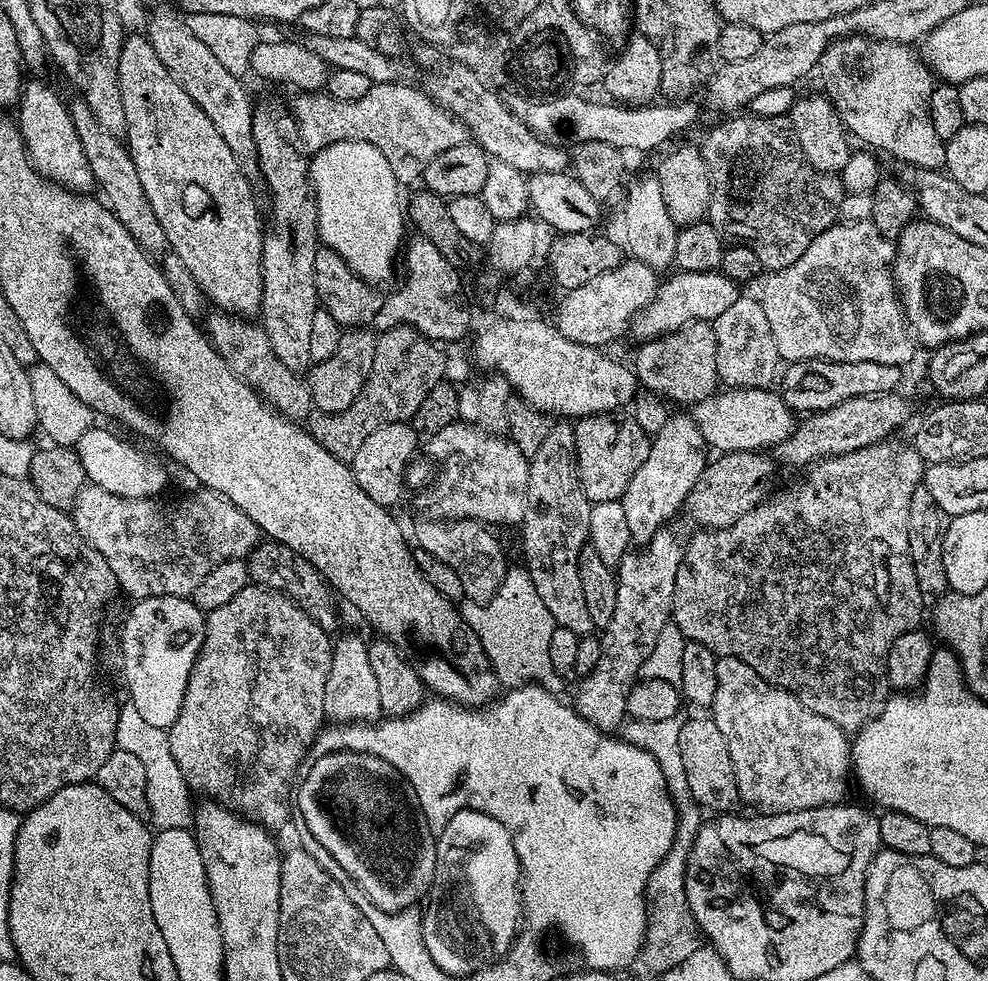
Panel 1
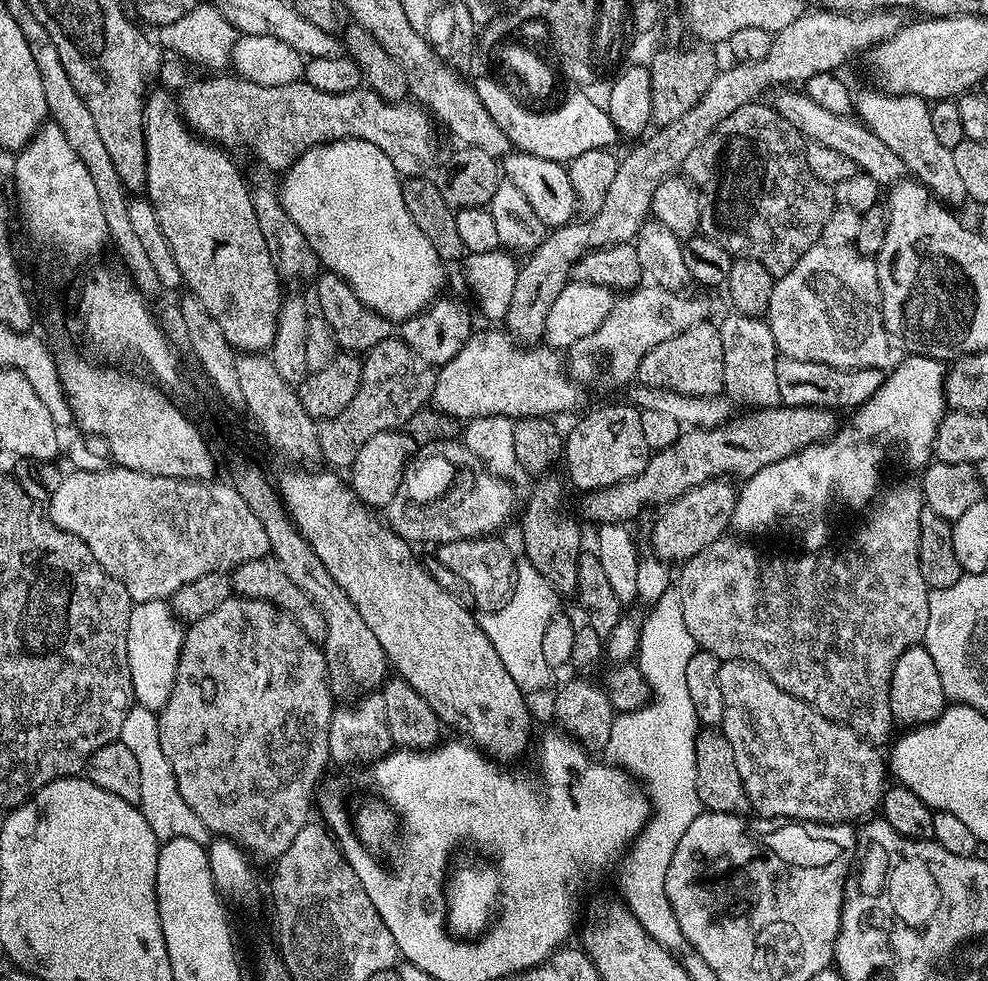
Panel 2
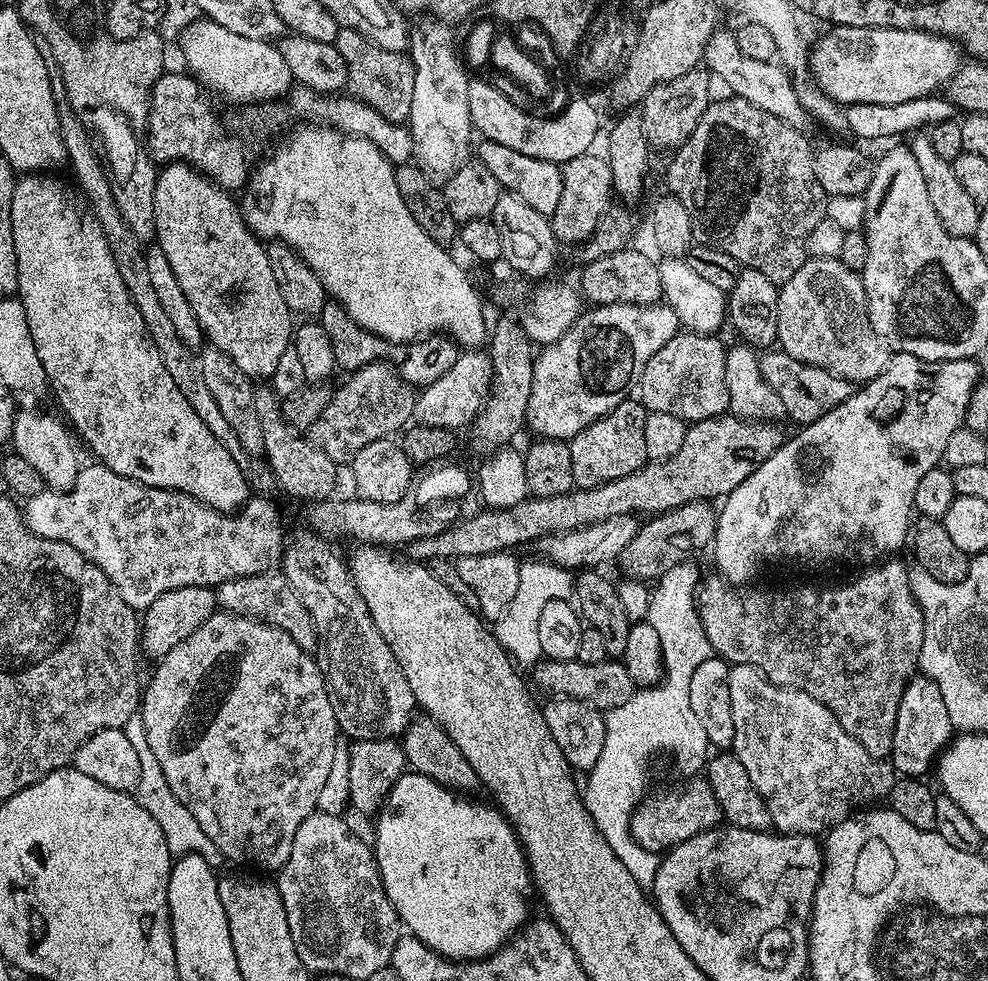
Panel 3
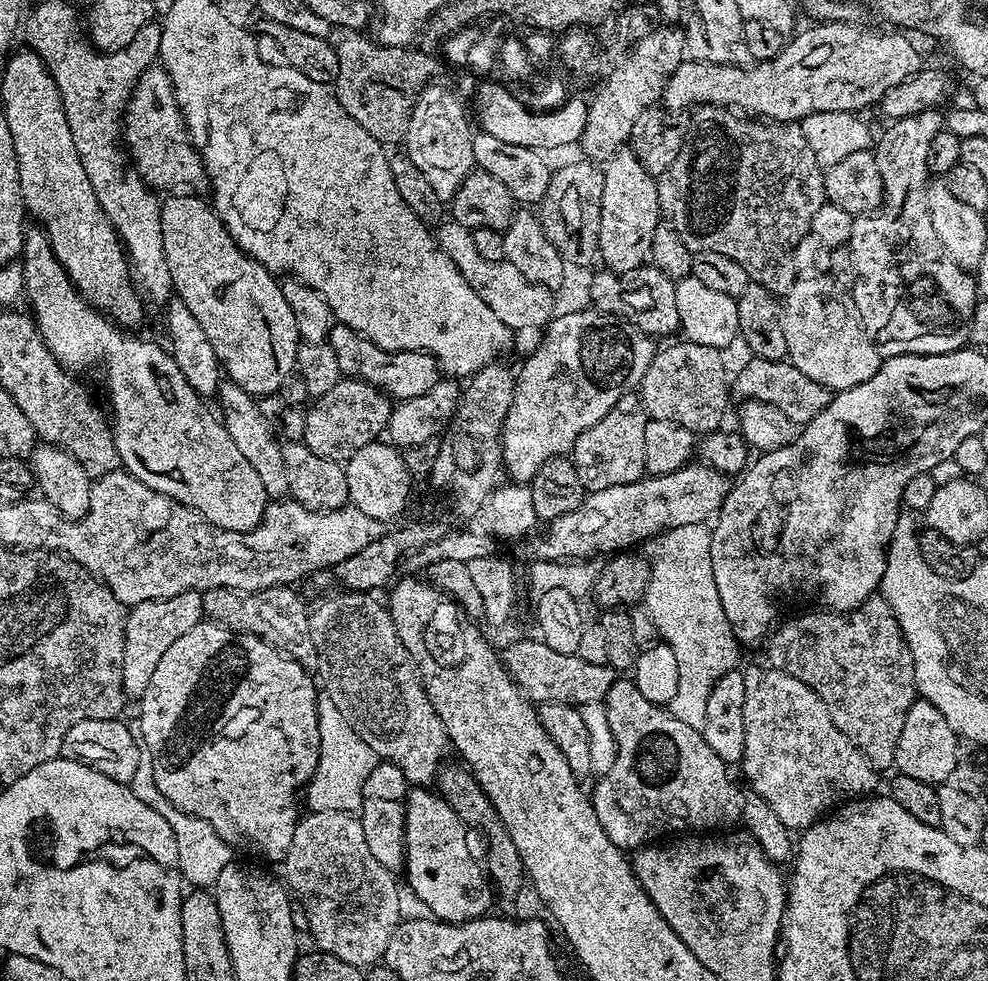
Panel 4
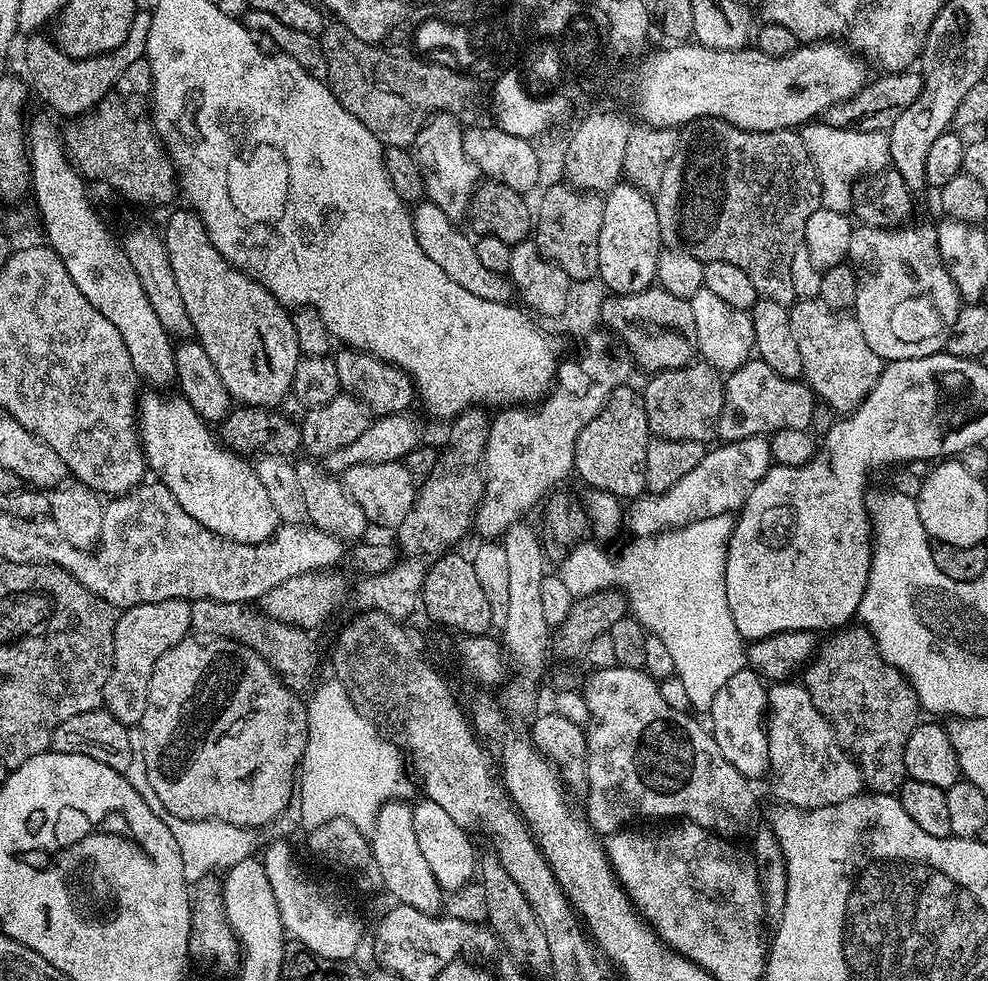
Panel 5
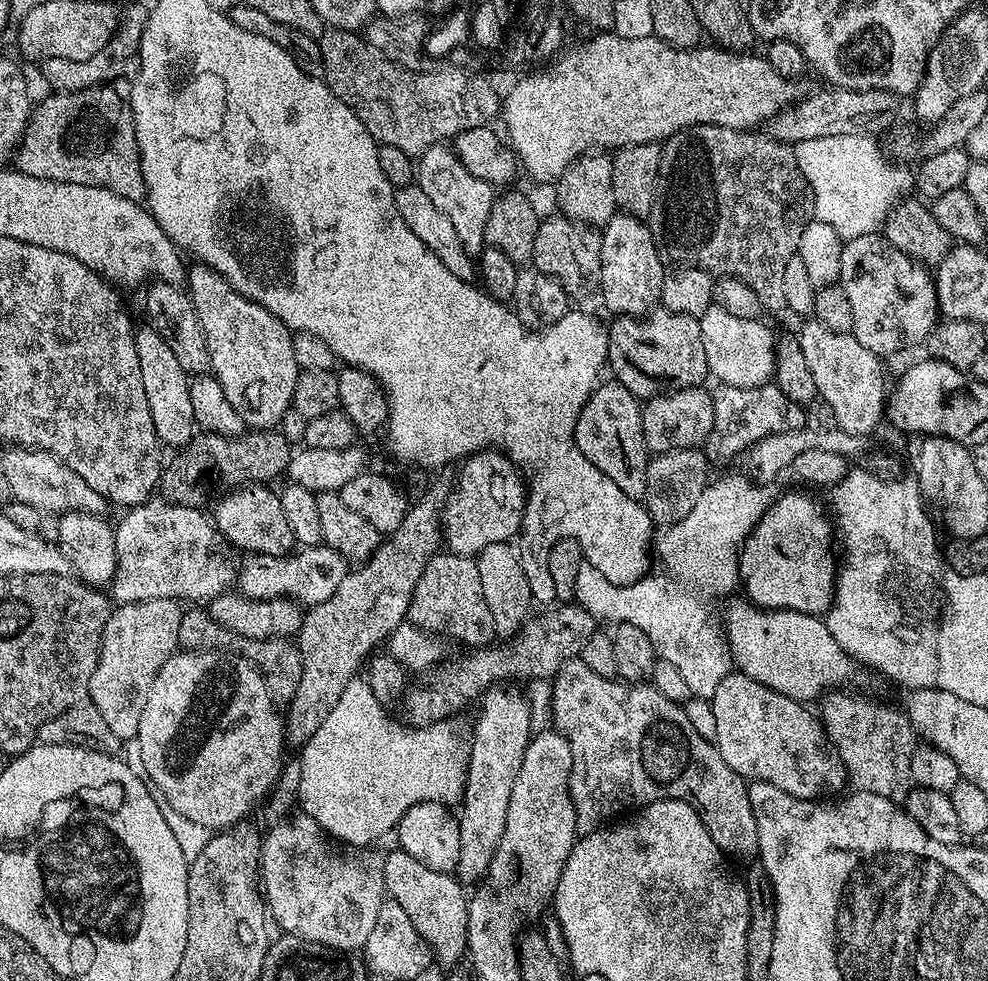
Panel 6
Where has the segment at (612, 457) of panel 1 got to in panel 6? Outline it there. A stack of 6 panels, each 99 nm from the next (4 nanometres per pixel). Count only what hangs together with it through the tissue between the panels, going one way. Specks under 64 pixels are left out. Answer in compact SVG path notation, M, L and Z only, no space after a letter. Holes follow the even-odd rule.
M615 382L597 383L576 423L576 445L622 494L643 501L650 453L642 434L642 404L626 386Z

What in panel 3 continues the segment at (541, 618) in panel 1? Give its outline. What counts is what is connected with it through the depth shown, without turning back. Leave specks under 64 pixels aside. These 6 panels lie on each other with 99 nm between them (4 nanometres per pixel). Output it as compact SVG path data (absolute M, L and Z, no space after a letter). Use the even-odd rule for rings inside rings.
M540 558L535 559L521 563L517 593L514 594L507 613L494 626L496 639L522 666L535 665L543 657L538 635L538 619L542 606L550 601L571 599L575 593L575 577L569 569L559 568L556 564L549 564L548 561Z

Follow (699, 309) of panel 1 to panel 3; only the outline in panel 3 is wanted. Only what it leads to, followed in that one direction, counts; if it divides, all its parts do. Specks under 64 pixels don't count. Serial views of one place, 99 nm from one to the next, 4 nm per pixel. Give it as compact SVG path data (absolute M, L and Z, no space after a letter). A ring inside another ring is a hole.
M663 302L598 304L581 311L576 324L570 326L570 330L566 330L566 334L562 334L562 338L553 344L543 345L532 361L534 378L528 399L527 427L532 427L537 437L570 442L579 432L586 430L590 422L610 414L614 406L629 399L631 392L628 391L639 385L646 362L650 362L650 358L654 358L654 354L658 354L658 350L662 350L662 346L666 346L666 342L670 342L670 338L674 338L679 331L678 314L674 314L672 307Z

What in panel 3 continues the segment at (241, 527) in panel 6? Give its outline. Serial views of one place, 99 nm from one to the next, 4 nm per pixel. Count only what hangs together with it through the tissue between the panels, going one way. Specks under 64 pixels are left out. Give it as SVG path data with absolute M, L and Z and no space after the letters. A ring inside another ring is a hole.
M24 174L17 179L14 186L14 198L10 202L10 230L14 234L14 258L18 258L18 286L16 287L18 299L26 314L26 326L30 330L34 350L42 362L47 387L50 392L52 388L53 394L56 395L61 410L65 412L63 415L67 423L88 443L89 450L96 455L93 457L110 470L114 470L114 474L122 474L122 478L130 478L134 482L151 488L172 488L176 492L185 492L219 512L233 513L243 508L250 499L248 477L244 475L238 462L230 454L230 450L226 450L226 446L222 446L222 442L218 442L218 438L214 438L214 434L206 430L206 422L202 422L202 418L194 414L190 402L186 402L182 390L178 390L174 378L170 378L170 373L162 362L162 354L158 354L158 346L154 346L154 338L150 338L146 330L146 322L142 322L141 312L138 306L134 306L134 298L130 298L122 282L122 274L118 274L118 266L114 266L110 246L106 246L106 234L102 234L102 226L98 226L94 214L85 207L77 193L52 176L55 175Z

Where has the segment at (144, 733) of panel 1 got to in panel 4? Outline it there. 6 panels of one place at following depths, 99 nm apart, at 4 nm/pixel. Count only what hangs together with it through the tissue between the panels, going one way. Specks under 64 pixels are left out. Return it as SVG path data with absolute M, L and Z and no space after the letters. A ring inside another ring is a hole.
M147 754L141 755L138 770L134 770L134 778L130 787L141 802L146 802L146 806L150 806L150 810L162 814L162 818L166 818L166 822L170 822L170 830L174 830L174 842L178 846L178 866L181 877L187 883L189 880L193 889L211 889L215 885L218 874L222 874L222 869L227 864L233 863L233 848L222 838L218 838L218 834L214 830L214 826L210 826L210 822L202 822L202 818L194 818L182 810L178 810L164 797L162 790L158 790L158 786L154 782L154 766L150 766L150 758Z

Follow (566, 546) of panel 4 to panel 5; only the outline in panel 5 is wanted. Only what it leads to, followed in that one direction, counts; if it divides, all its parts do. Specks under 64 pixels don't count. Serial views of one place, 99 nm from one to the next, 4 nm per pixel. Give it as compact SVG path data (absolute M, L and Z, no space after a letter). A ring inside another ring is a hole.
M751 436L741 440L729 440L719 445L721 448L705 451L702 462L690 470L690 474L684 474L670 486L668 492L648 492L643 496L637 496L626 508L626 528L632 531L633 537L657 536L659 532L668 532L671 528L681 528L690 522L698 522L702 518L714 518L735 513L744 504L744 499L754 490L754 486L773 467L774 461L770 454L768 440L764 436Z

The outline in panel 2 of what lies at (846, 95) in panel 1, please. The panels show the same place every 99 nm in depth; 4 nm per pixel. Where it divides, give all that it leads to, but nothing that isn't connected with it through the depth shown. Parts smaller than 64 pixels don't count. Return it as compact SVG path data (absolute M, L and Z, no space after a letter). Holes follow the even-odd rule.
M864 88L860 93L855 93L854 112L860 123L866 125L874 134L878 134L878 138L882 138L882 142L886 142L886 146L890 146L890 150L894 150L894 154L898 154L898 158L902 158L909 173L938 200L948 206L965 203L968 200L968 195L957 173L952 149L942 146L942 142L938 142L938 138L934 135L934 129L930 122L929 101L924 100L921 96L894 96L883 90L875 91L871 92L870 89Z

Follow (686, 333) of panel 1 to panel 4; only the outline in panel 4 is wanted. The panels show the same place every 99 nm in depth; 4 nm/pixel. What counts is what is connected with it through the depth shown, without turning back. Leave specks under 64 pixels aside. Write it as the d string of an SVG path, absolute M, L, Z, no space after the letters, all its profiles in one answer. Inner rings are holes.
M681 339L680 344L668 344L659 349L646 374L640 379L638 395L649 417L662 422L678 422L686 430L697 434L721 431L724 415L728 412L728 392L730 396L730 372L724 369L724 355L714 346L698 346L698 342Z

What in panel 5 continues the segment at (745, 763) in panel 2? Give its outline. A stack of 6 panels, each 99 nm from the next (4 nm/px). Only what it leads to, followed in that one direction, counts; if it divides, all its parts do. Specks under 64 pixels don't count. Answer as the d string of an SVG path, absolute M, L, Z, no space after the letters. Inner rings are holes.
M776 682L767 689L768 691L768 711L766 713L766 731L768 734L768 755L766 759L766 768L772 772L772 792L777 796L781 805L789 808L821 808L822 806L834 806L838 802L846 802L846 798L854 798L865 791L864 779L858 770L858 766L852 761L851 756L836 743L836 736L832 733L832 727L826 722L826 718L816 709L810 694L804 689L803 683L796 682Z

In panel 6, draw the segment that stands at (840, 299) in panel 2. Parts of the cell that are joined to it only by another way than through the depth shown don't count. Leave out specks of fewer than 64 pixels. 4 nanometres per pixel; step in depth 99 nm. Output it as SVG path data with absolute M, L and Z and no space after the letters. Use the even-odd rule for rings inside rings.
M814 318L803 321L798 329L802 355L814 374L818 397L828 403L836 424L848 436L868 436L886 416L886 388L884 392L884 364L851 332L835 332Z

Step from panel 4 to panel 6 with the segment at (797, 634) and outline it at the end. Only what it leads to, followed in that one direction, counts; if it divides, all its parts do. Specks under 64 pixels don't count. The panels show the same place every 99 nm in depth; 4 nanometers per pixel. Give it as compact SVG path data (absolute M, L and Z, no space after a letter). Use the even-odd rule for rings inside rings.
M832 690L823 697L822 723L831 747L844 764L847 779L853 784L851 787L878 794L878 798L903 802L914 786L910 758L914 758L914 750L918 747L916 727L903 707L879 704L844 691L848 690Z

